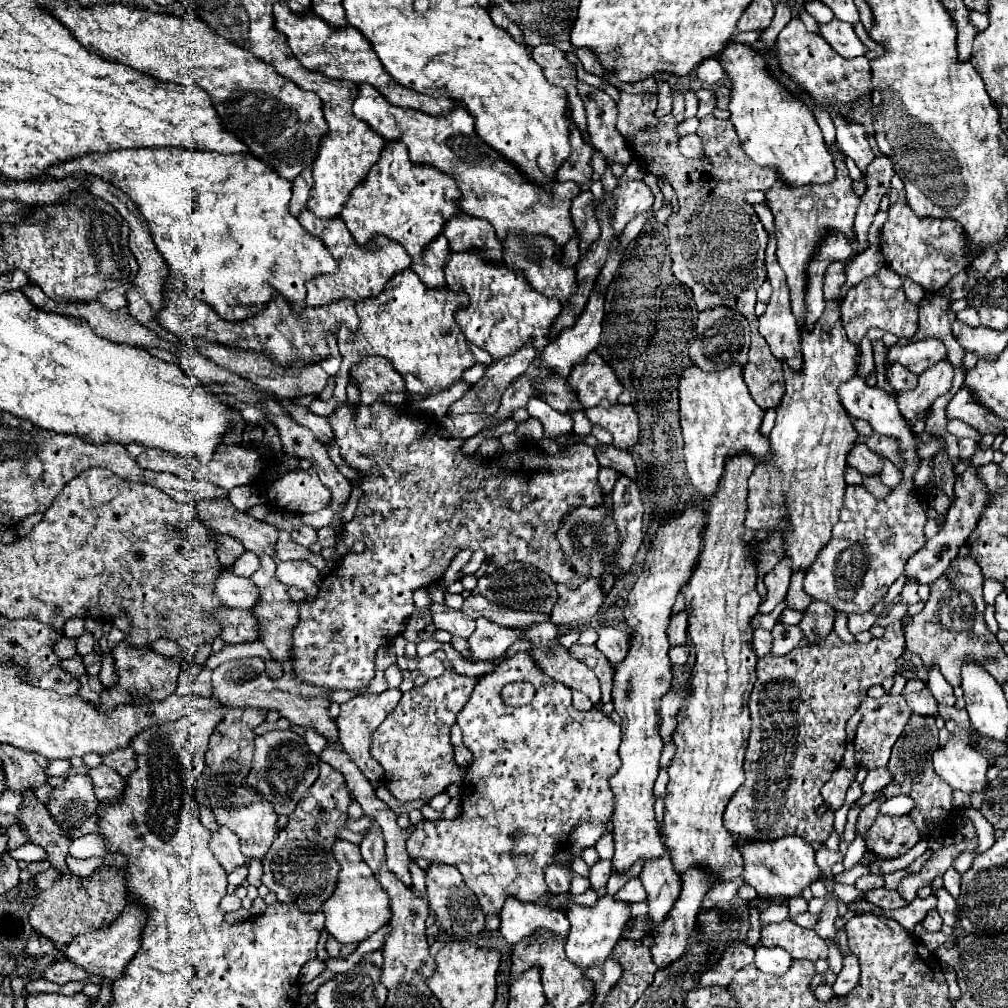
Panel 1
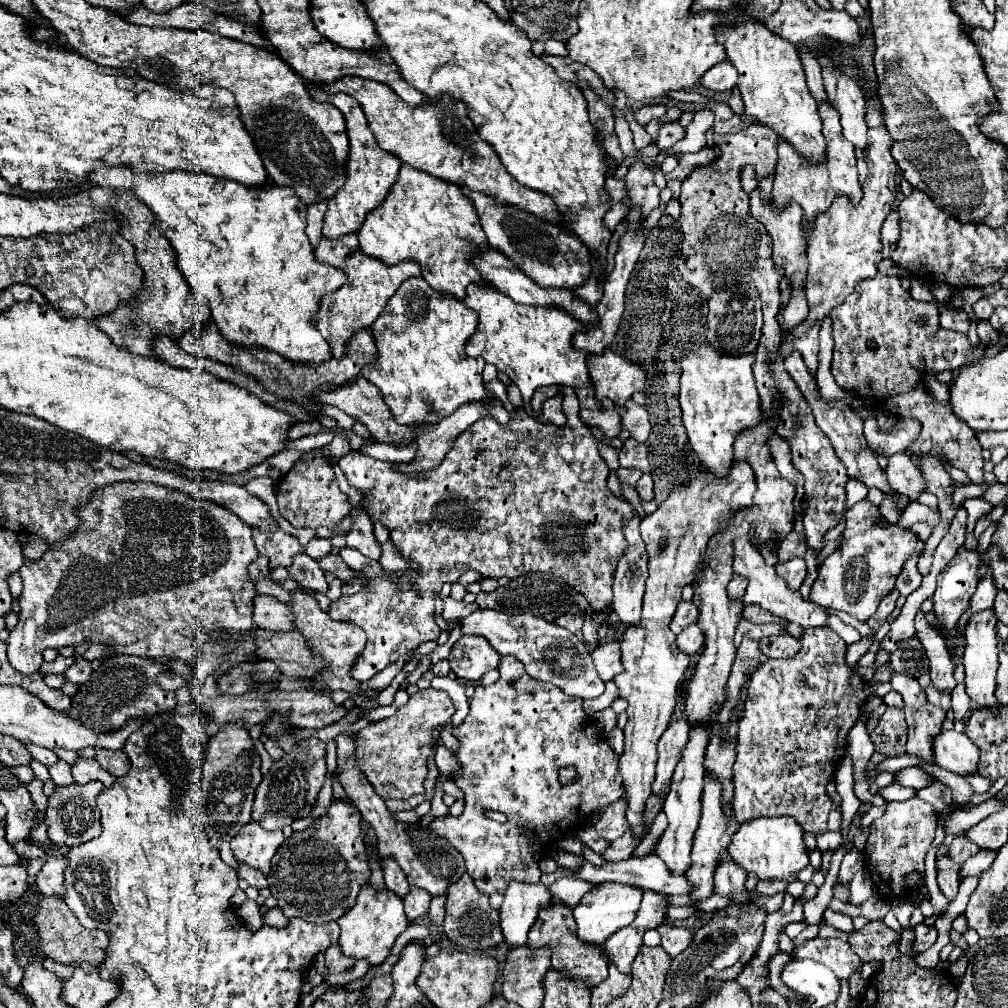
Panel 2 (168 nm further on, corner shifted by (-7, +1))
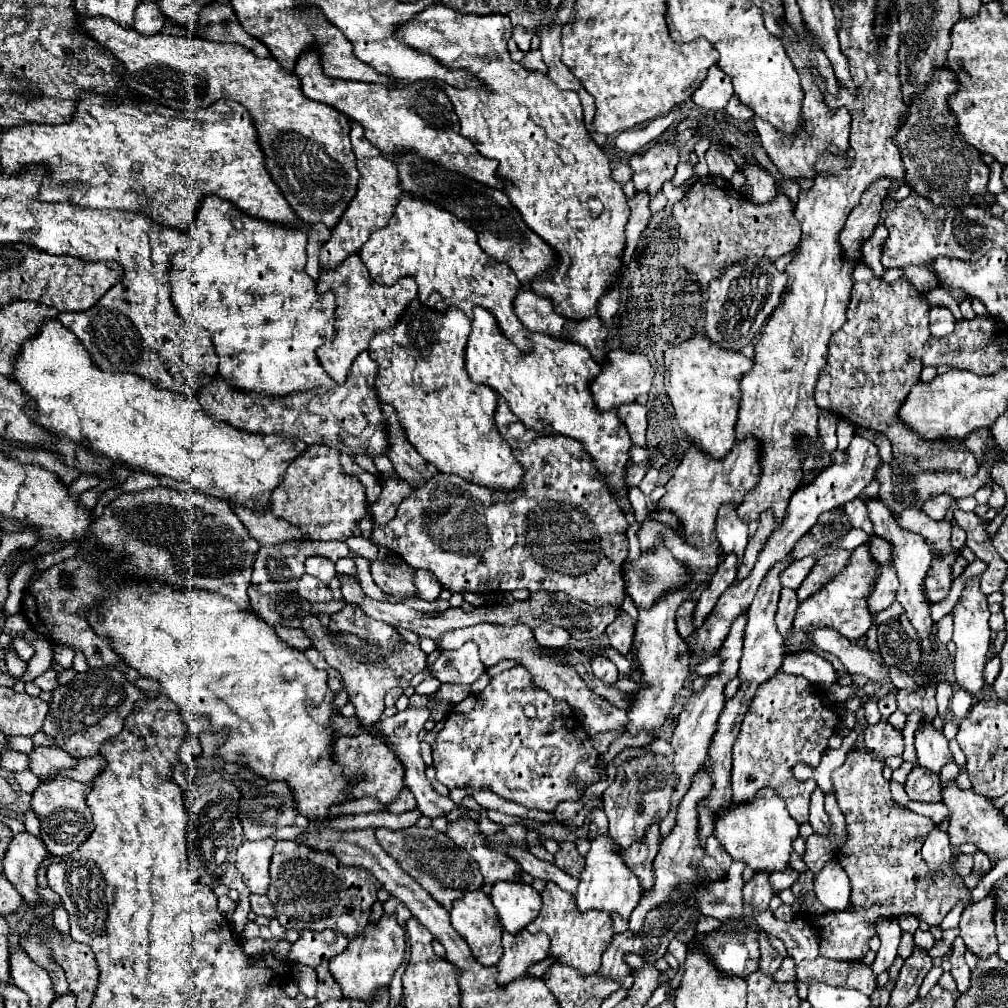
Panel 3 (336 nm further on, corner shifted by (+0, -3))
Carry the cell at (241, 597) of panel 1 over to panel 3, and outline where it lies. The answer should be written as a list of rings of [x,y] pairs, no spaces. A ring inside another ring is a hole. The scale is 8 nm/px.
[[[274,626],[274,630],[276,630],[276,634],[286,642],[286,644],[290,644],[292,648],[298,648],[298,650],[306,650],[306,648],[310,648],[312,646],[312,642],[310,642],[310,638],[306,636],[306,632],[304,630],[300,630],[300,628],[286,628],[286,626]]]

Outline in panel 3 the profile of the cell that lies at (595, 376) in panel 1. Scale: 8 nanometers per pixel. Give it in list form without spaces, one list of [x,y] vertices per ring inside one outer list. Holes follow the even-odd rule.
[[[614,350],[608,352],[606,364],[602,364],[602,372],[590,382],[590,392],[594,398],[594,404],[600,412],[606,412],[610,408],[616,408],[618,404],[630,404],[640,394],[648,394],[654,378],[654,368],[650,360],[644,354],[626,352],[626,350]]]

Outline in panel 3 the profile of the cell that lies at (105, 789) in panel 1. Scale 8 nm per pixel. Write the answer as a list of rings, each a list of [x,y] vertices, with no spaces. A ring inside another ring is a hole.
[[[34,748],[30,754],[30,770],[40,778],[56,778],[62,770],[74,768],[78,758],[70,756],[60,748]]]

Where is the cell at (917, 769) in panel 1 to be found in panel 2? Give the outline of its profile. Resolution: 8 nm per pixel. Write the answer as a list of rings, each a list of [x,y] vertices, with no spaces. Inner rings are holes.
[[[927,702],[925,708],[919,710],[905,708],[905,720],[909,726],[907,754],[915,754],[927,762],[933,762],[933,738],[941,732],[945,710]]]

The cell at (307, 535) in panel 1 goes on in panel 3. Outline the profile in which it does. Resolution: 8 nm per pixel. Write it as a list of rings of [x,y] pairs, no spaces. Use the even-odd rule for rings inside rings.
[[[314,556],[314,558],[306,560],[306,572],[316,576],[318,580],[322,580],[324,584],[330,584],[330,580],[336,576],[334,562],[326,560],[326,558],[320,558],[320,556]]]

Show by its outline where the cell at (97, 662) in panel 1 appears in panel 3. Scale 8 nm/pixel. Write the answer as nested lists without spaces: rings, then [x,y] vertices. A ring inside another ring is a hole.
[[[46,670],[42,676],[38,676],[36,680],[34,680],[34,684],[38,684],[42,690],[54,690],[54,688],[58,688],[60,684],[58,684],[58,672],[56,670]]]

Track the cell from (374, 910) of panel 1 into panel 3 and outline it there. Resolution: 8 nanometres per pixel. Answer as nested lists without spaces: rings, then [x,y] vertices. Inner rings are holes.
[[[382,914],[376,922],[368,920],[364,930],[348,942],[346,950],[334,956],[334,960],[330,960],[330,972],[342,986],[344,996],[362,998],[368,1002],[372,1000],[374,990],[378,986],[390,986],[394,970],[404,962],[404,948],[406,948],[404,928],[396,922],[394,914]]]

